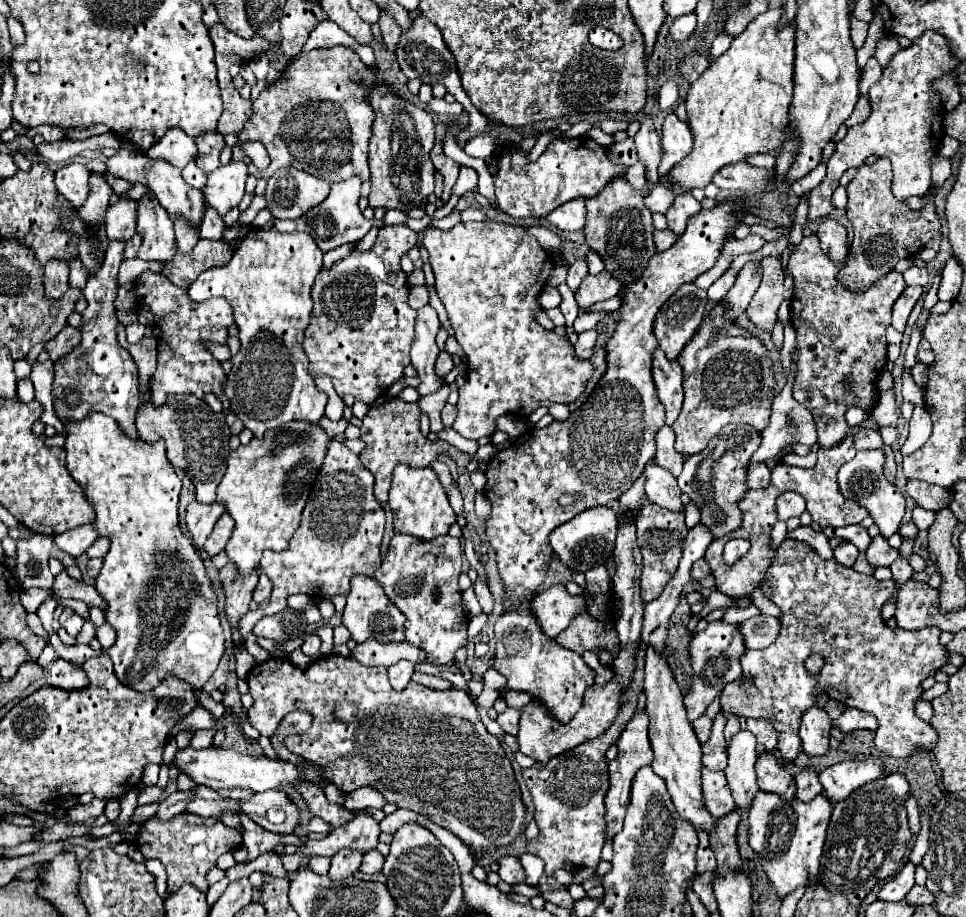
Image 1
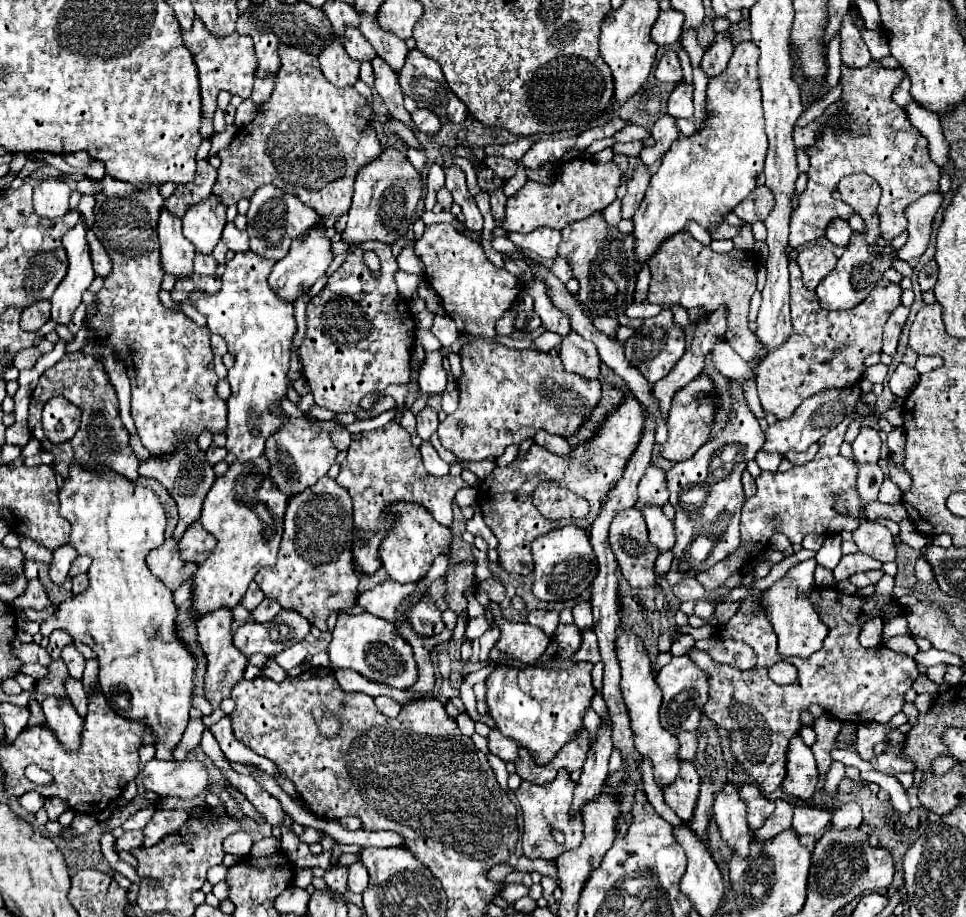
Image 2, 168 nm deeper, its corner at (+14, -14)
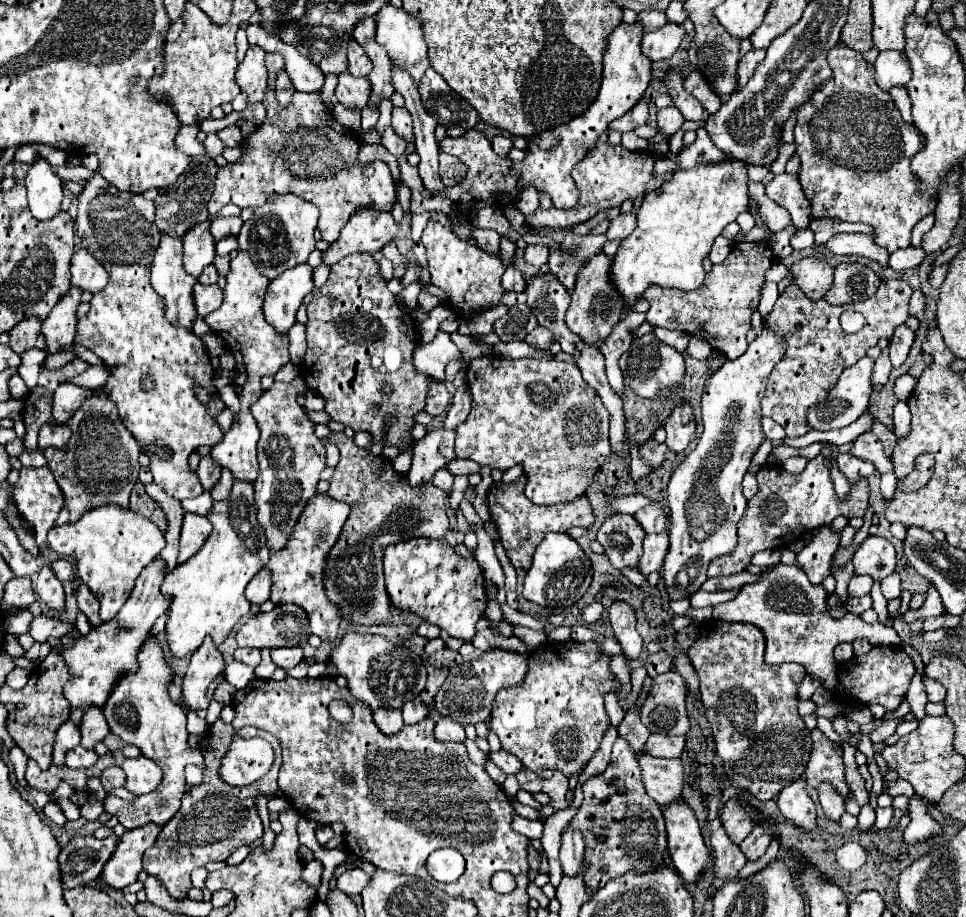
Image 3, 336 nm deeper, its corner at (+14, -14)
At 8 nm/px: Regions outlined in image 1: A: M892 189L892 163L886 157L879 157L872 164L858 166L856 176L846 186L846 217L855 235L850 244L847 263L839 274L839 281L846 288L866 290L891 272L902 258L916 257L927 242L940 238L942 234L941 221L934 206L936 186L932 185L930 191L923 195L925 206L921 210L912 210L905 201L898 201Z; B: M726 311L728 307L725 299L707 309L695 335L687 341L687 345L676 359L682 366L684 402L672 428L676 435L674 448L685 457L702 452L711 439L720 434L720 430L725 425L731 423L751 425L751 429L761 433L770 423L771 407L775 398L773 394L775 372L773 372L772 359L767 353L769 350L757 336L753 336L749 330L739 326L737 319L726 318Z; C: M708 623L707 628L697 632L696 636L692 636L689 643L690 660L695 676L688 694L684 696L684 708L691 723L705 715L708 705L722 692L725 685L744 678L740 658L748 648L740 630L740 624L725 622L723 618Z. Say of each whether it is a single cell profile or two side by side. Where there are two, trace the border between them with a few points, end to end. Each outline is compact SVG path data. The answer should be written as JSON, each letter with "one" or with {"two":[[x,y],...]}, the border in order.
{"A":"one","B":"one","C":"one"}

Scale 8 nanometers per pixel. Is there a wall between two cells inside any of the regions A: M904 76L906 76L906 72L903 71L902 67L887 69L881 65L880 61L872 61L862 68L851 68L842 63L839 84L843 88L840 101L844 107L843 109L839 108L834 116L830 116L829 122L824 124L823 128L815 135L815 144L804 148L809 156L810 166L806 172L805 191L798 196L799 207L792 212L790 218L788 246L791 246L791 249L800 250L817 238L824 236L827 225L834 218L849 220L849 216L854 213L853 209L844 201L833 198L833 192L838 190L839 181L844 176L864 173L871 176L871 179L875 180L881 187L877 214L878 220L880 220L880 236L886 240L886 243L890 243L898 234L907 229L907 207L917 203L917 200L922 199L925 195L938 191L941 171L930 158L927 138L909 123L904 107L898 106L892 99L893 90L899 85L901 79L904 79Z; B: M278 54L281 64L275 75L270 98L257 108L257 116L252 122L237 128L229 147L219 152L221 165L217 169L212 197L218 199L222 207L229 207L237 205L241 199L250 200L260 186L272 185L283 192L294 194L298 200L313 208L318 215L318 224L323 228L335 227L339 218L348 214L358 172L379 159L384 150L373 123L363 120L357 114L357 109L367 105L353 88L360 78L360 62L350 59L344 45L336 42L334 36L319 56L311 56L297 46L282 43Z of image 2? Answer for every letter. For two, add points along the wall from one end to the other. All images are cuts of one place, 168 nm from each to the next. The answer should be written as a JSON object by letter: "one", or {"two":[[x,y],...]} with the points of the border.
{"A":"one","B":{"two":[[318,56],[317,62],[320,71],[334,86],[352,87]]}}

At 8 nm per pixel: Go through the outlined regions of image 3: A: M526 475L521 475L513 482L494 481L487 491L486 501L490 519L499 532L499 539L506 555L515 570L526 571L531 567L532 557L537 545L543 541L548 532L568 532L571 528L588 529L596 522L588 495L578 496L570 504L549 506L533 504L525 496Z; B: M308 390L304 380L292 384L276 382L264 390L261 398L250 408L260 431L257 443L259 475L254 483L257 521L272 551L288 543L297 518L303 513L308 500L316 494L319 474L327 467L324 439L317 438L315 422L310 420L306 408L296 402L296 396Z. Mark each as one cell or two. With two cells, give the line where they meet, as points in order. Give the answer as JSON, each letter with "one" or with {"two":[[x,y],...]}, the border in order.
{"A":"one","B":"one"}

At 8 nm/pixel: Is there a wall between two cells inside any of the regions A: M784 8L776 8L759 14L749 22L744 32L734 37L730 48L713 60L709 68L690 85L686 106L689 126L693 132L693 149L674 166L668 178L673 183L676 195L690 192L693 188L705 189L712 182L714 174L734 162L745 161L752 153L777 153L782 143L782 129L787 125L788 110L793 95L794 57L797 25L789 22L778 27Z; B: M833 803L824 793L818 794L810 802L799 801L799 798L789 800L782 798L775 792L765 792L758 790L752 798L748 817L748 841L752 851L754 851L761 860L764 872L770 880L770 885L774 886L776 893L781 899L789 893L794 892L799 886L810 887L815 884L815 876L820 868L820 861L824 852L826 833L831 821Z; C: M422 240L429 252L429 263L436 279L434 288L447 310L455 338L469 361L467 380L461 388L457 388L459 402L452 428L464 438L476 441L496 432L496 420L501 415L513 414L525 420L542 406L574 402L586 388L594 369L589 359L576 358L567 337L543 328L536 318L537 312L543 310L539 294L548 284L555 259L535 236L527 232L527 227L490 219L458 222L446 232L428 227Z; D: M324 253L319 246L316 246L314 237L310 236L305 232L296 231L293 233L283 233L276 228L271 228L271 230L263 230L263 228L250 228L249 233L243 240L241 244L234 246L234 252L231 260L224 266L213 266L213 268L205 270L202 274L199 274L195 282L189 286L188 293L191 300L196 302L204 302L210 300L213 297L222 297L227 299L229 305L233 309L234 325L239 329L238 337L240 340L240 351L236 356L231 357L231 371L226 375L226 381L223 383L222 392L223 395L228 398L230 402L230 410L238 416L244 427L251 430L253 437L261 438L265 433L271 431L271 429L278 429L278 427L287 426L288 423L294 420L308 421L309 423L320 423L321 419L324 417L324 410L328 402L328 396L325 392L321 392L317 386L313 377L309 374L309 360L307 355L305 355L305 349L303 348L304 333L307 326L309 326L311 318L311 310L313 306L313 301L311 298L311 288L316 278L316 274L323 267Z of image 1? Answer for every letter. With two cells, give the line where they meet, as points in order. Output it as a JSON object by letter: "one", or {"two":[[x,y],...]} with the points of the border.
{"A":"one","B":"one","C":"one","D":"one"}

